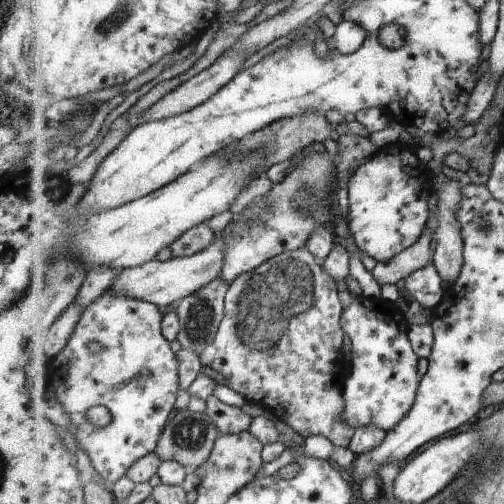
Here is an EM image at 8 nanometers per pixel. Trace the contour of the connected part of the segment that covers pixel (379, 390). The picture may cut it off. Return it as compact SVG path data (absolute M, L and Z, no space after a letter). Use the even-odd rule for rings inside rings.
M356 298L342 314L342 326L351 344L350 375L343 382L343 400L345 412L343 420L355 428L377 425L380 429L390 431L395 428L416 404L416 396L422 376L419 376L420 356L413 350L408 332L411 325L407 314L399 310L395 302L379 298Z

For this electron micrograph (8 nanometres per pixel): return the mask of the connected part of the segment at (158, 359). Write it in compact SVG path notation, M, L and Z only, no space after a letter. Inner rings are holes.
M113 289L107 290L99 300L92 302L87 310L85 310L84 316L81 317L80 324L77 325L73 336L62 352L57 354L53 361L42 362L37 370L38 380L35 386L46 390L51 395L51 401L65 407L65 410L71 414L71 422L73 422L73 426L76 426L76 428L85 428L85 426L79 426L79 424L85 422L85 416L83 416L83 414L85 414L89 408L99 406L100 404L109 410L111 414L109 425L111 425L113 430L109 430L108 426L103 427L101 429L101 438L99 438L99 430L95 432L95 436L91 434L91 444L93 444L93 450L95 450L95 452L87 452L91 460L91 465L95 468L96 472L100 474L101 478L109 482L116 483L120 478L128 474L128 470L131 469L140 458L156 452L156 448L160 444L161 435L165 432L165 428L174 413L173 404L175 404L175 400L177 400L177 392L179 392L180 389L180 362L178 361L178 353L175 354L175 352L173 352L168 338L163 334L162 325L165 316L161 314L159 307L160 306L146 300L135 300L135 298L129 298L129 296L125 296L125 294L117 294L117 292L113 292ZM92 344L96 344L99 347L97 352L91 352ZM107 432L117 432L117 438L113 440L111 436L107 436Z

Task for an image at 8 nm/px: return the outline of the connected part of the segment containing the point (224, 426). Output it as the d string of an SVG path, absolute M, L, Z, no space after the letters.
M213 395L205 403L205 412L216 423L221 434L226 435L250 430L253 418L249 414L245 414L241 407L223 404Z

